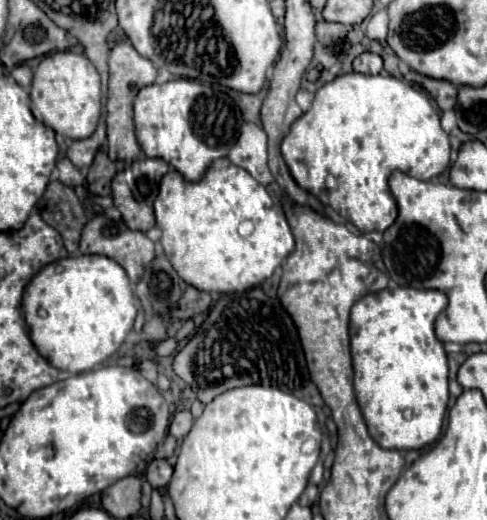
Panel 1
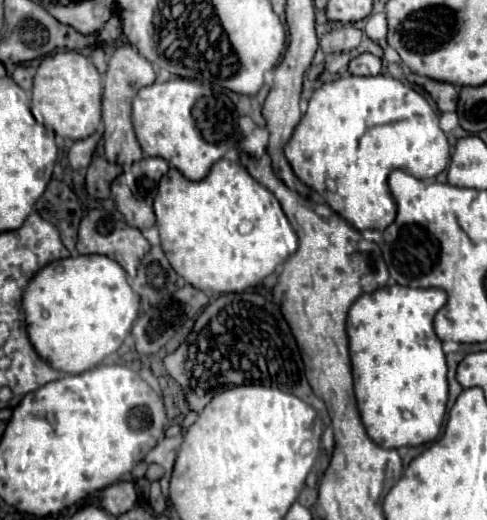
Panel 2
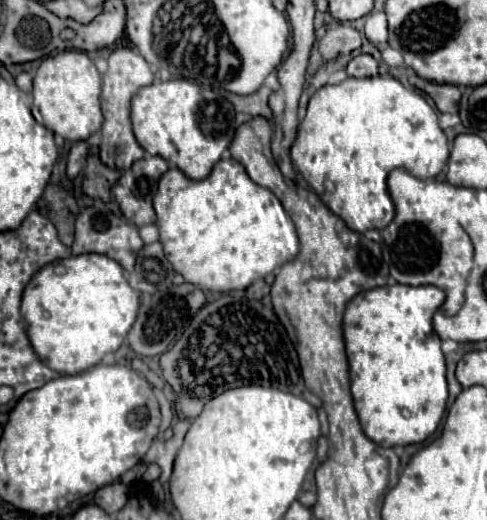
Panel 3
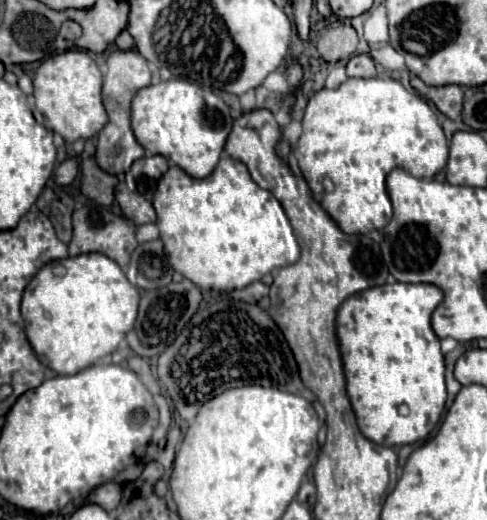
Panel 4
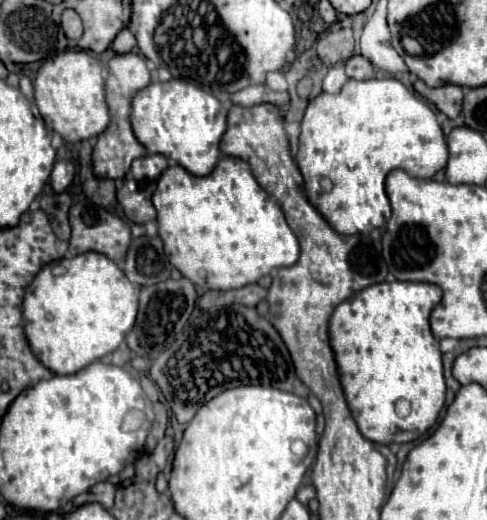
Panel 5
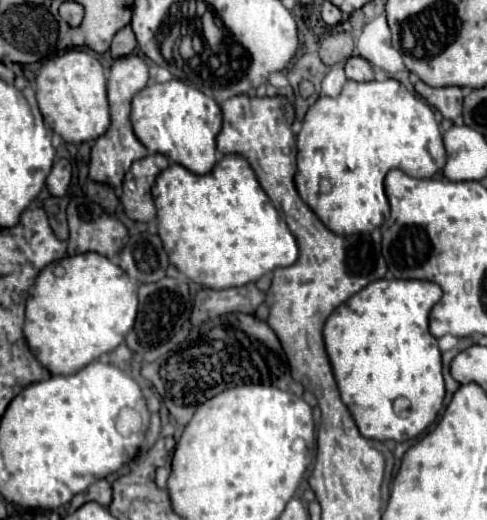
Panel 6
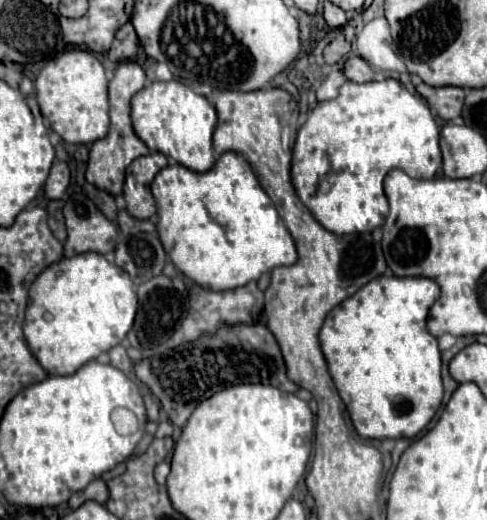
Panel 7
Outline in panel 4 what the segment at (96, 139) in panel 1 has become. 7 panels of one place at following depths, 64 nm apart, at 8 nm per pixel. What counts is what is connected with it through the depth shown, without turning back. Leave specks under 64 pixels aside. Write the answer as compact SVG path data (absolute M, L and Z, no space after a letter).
M68 158L60 164L58 172L56 172L56 182L58 184L70 184L78 174L78 158Z

